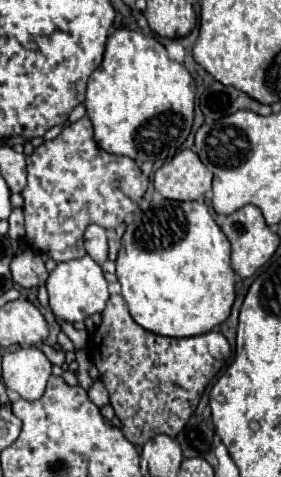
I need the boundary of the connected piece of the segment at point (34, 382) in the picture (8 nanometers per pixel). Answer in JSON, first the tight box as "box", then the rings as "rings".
{"box":[3,346,51,400],"rings":[[[35,346],[3,354],[3,382],[25,400],[39,400],[49,376],[51,362]]]}

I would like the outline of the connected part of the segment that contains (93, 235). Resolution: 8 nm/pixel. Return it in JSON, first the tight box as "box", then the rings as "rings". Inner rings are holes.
{"box":[85,224,107,264],"rings":[[[91,224],[85,230],[85,250],[87,254],[97,262],[103,264],[107,260],[107,236],[105,236],[105,228]]]}

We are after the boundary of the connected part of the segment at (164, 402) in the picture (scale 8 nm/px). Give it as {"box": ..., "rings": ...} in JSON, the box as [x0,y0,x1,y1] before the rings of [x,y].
{"box":[91,294,231,446],"rings":[[[113,294],[101,312],[103,322],[91,340],[91,358],[109,390],[115,416],[121,420],[123,436],[143,446],[157,434],[175,438],[195,412],[201,394],[231,358],[227,338],[211,330],[191,338],[167,338],[141,328],[129,314],[121,294]]]}

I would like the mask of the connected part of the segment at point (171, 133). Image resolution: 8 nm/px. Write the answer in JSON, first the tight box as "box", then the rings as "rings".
{"box":[83,28,195,164],"rings":[[[121,28],[107,38],[103,62],[89,78],[83,104],[87,108],[87,118],[93,124],[97,144],[109,154],[129,156],[137,164],[143,164],[147,160],[155,162],[161,158],[163,162],[169,162],[175,156],[193,126],[193,100],[195,84],[185,66],[169,60],[165,46],[153,36],[143,36],[141,32]]]}

